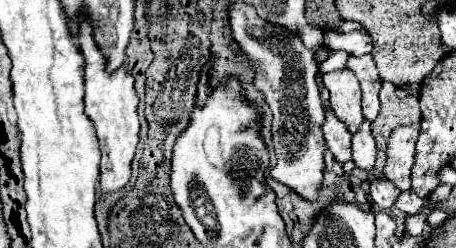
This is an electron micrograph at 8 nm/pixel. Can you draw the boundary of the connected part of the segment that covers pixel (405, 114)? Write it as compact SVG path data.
M384 83L380 91L380 113L372 121L372 135L376 139L378 157L376 157L376 177L380 177L380 171L384 167L384 155L386 155L386 143L388 133L392 133L400 125L410 125L420 121L420 105L418 97L408 93L402 87L396 87L392 83Z

